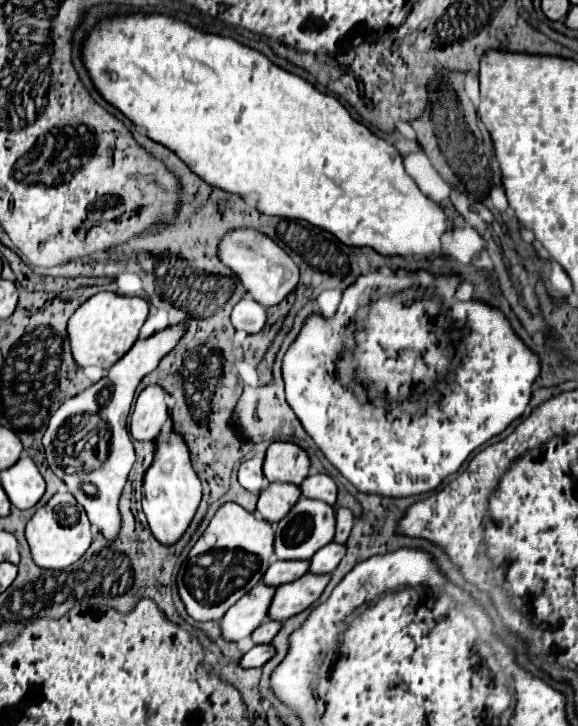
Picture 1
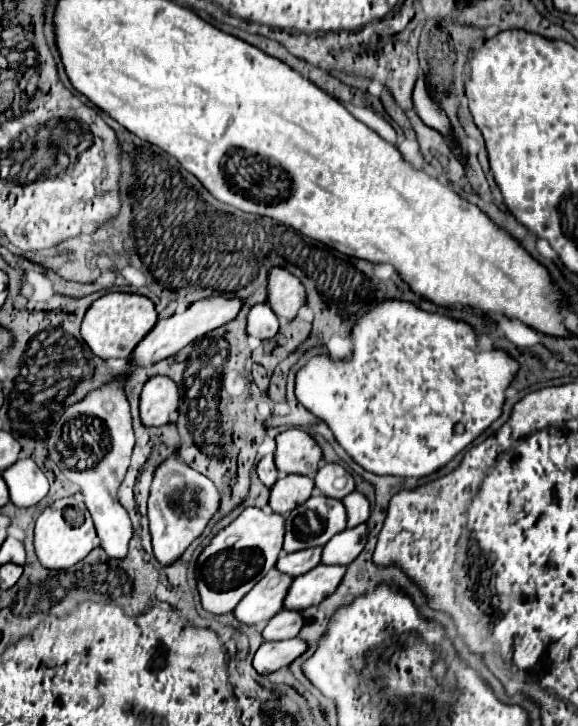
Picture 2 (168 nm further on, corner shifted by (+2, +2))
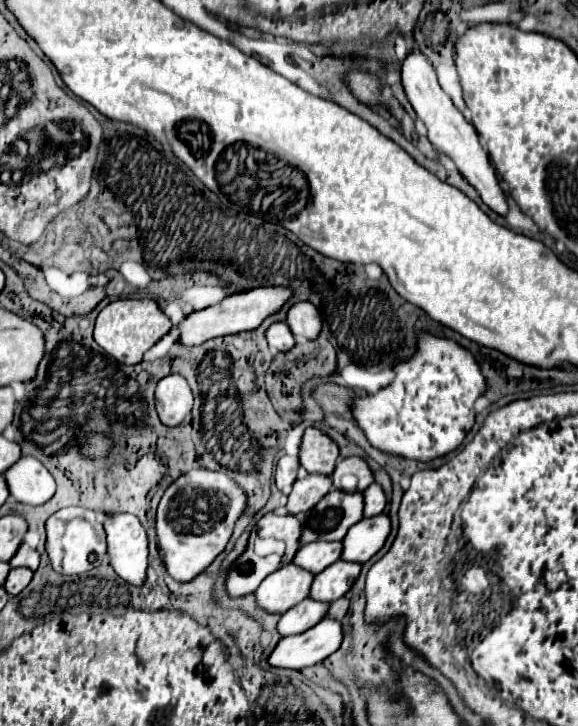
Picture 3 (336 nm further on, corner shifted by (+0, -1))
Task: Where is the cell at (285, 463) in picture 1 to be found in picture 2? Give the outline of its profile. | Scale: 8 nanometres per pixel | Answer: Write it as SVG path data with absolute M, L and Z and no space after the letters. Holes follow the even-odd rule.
M292 428L276 436L276 466L282 476L302 474L314 478L322 460L322 448L304 430Z

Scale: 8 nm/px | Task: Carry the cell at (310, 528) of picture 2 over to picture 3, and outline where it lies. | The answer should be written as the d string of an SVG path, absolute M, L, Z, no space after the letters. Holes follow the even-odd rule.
M332 489L314 509L300 515L300 545L312 541L342 541L346 531L362 519L362 493L344 493Z

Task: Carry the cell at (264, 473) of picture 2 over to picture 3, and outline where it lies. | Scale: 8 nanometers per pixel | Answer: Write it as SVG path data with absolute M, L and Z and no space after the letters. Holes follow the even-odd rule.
M284 455L278 459L276 463L276 473L274 473L274 479L276 479L276 487L288 495L290 489L292 489L292 483L296 481L296 475L298 475L298 459L296 457L290 457L290 455Z

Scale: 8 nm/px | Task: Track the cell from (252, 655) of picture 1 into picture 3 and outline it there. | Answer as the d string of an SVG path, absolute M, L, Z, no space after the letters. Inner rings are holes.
M322 619L312 629L282 637L268 657L270 667L282 669L304 669L320 663L330 653L334 653L342 643L342 627L332 619Z

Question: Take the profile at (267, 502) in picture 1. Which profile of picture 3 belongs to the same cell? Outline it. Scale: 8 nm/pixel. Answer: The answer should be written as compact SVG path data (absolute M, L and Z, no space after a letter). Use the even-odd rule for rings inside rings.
M302 475L292 485L292 491L288 495L286 511L292 515L310 511L328 491L332 489L332 481L326 475Z

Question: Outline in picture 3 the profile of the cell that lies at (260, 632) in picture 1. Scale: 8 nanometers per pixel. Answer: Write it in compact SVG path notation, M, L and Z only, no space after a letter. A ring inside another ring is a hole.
M304 599L302 603L282 613L278 621L278 633L282 637L288 637L288 635L298 635L302 631L308 631L318 621L322 621L326 609L328 609L328 603L316 603L314 599Z

